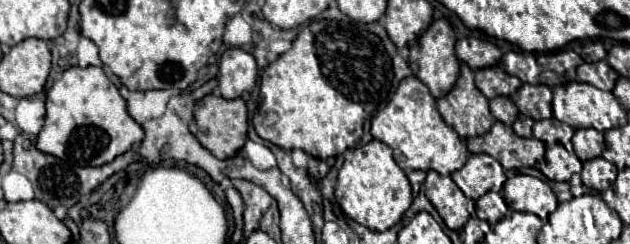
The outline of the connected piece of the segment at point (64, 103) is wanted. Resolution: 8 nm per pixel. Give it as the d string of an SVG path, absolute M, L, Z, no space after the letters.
M69 67L47 91L45 125L37 137L37 149L73 165L99 167L117 155L135 149L143 141L141 125L127 113L127 103L101 67Z

